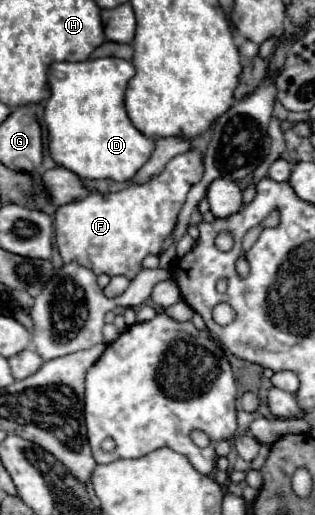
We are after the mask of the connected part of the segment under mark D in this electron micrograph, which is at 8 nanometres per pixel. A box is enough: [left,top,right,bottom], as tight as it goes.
[44,57,154,181]

